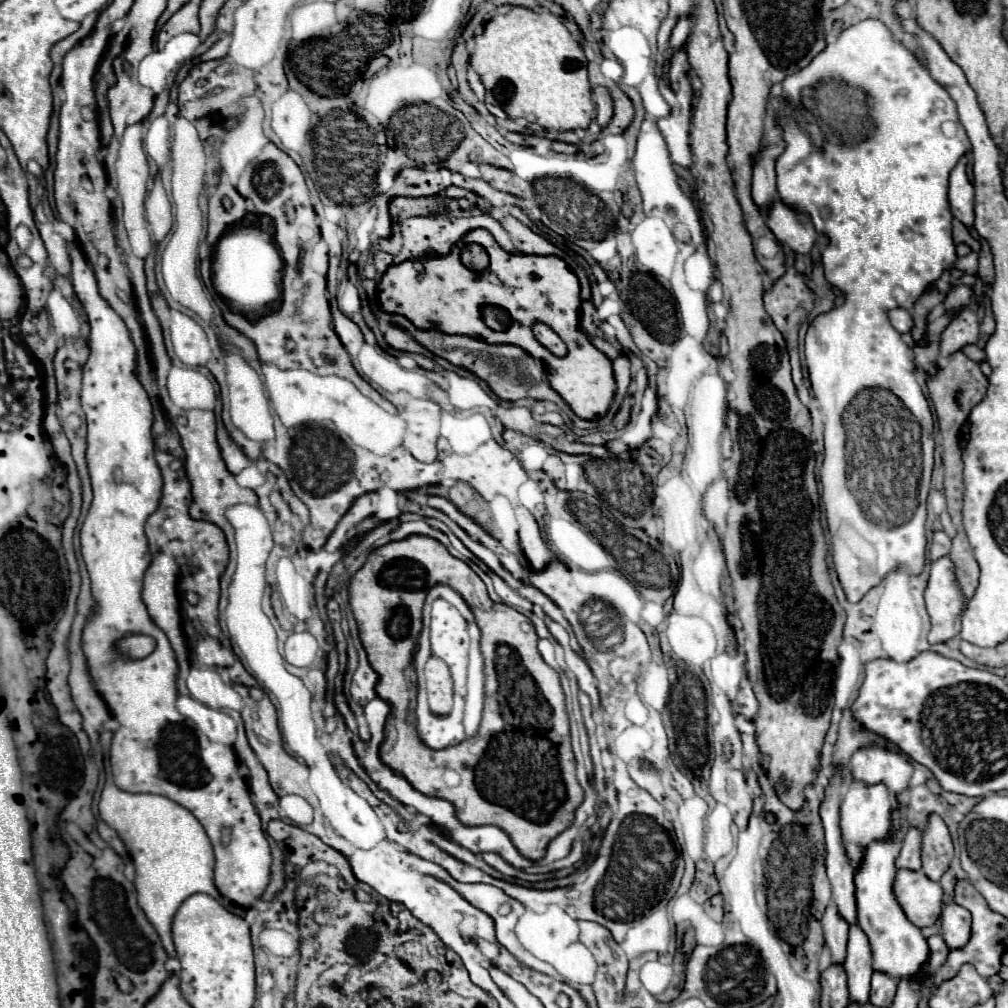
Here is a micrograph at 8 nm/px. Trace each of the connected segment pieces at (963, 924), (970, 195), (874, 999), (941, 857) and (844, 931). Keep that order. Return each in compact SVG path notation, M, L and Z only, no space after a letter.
M950 903L942 911L942 937L948 949L960 949L970 939L970 913L956 903Z
M958 161L954 171L950 173L948 201L952 215L960 219L968 229L974 227L974 187L966 177L966 163Z
M874 971L872 973L872 989L870 989L870 1003L876 1007L890 1007L896 995L898 981L886 973Z
M930 815L928 827L922 839L922 871L938 881L948 869L954 855L954 845L946 823L938 815Z
M830 903L826 907L824 917L822 917L822 927L824 927L826 945L830 947L830 953L832 953L832 961L842 963L842 959L846 957L846 939L848 939L848 927L850 925L838 913L834 903Z

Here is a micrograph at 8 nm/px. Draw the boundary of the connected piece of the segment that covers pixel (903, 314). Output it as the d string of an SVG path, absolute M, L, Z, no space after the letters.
M894 309L890 311L890 321L892 321L892 327L898 331L898 333L910 333L912 327L914 327L914 321L912 321L912 315L904 309Z

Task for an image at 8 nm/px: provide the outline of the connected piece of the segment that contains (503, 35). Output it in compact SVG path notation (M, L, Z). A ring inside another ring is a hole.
M512 7L506 15L494 15L480 35L474 37L474 53L470 53L470 67L480 75L486 87L486 103L500 105L510 119L524 117L536 121L548 131L586 129L594 119L592 89L588 83L586 55L568 33L564 21L550 11L536 13L526 7Z

